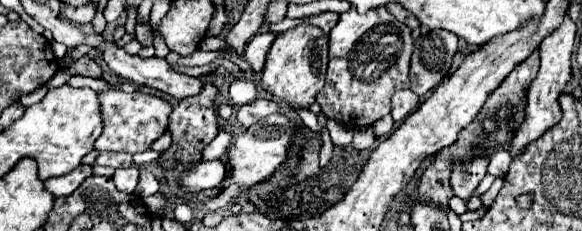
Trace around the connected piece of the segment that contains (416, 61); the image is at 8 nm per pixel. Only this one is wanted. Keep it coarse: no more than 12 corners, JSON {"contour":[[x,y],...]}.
{"contour":[[436,29],[416,39],[410,89],[422,97],[450,71],[458,37]]}

